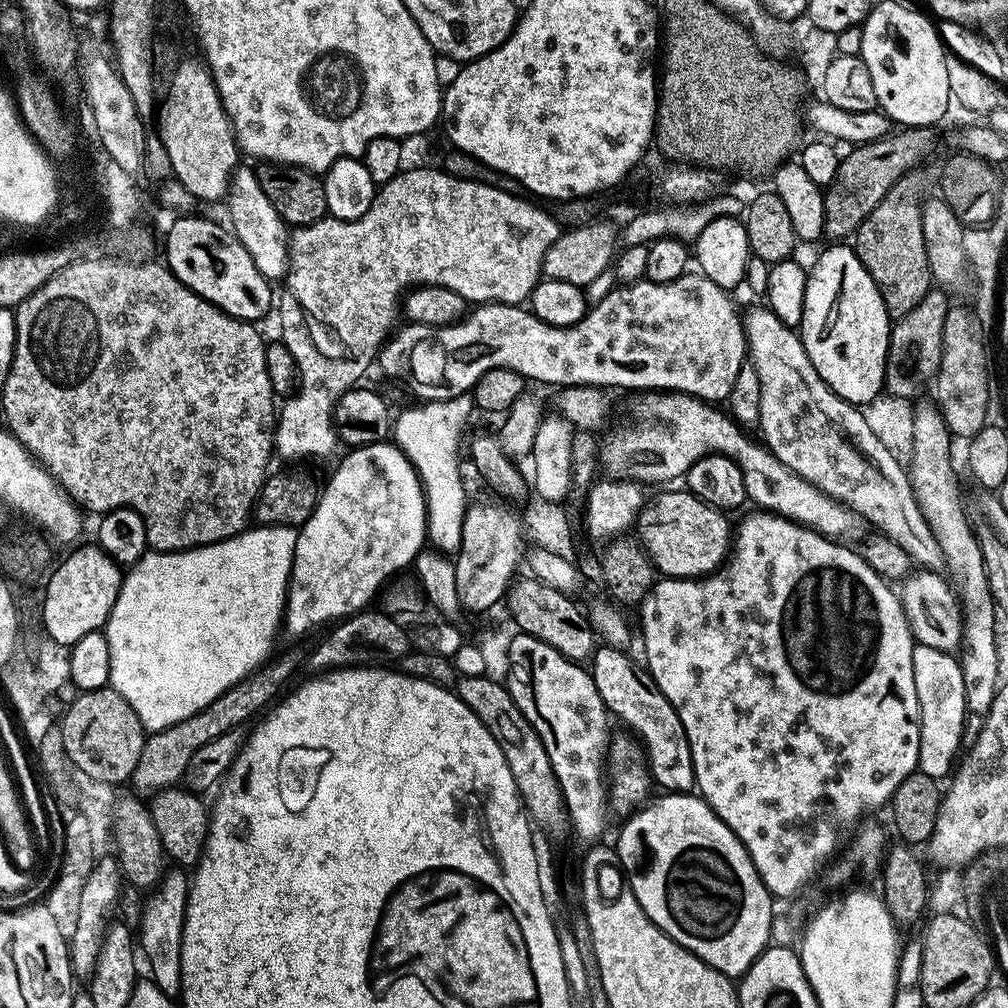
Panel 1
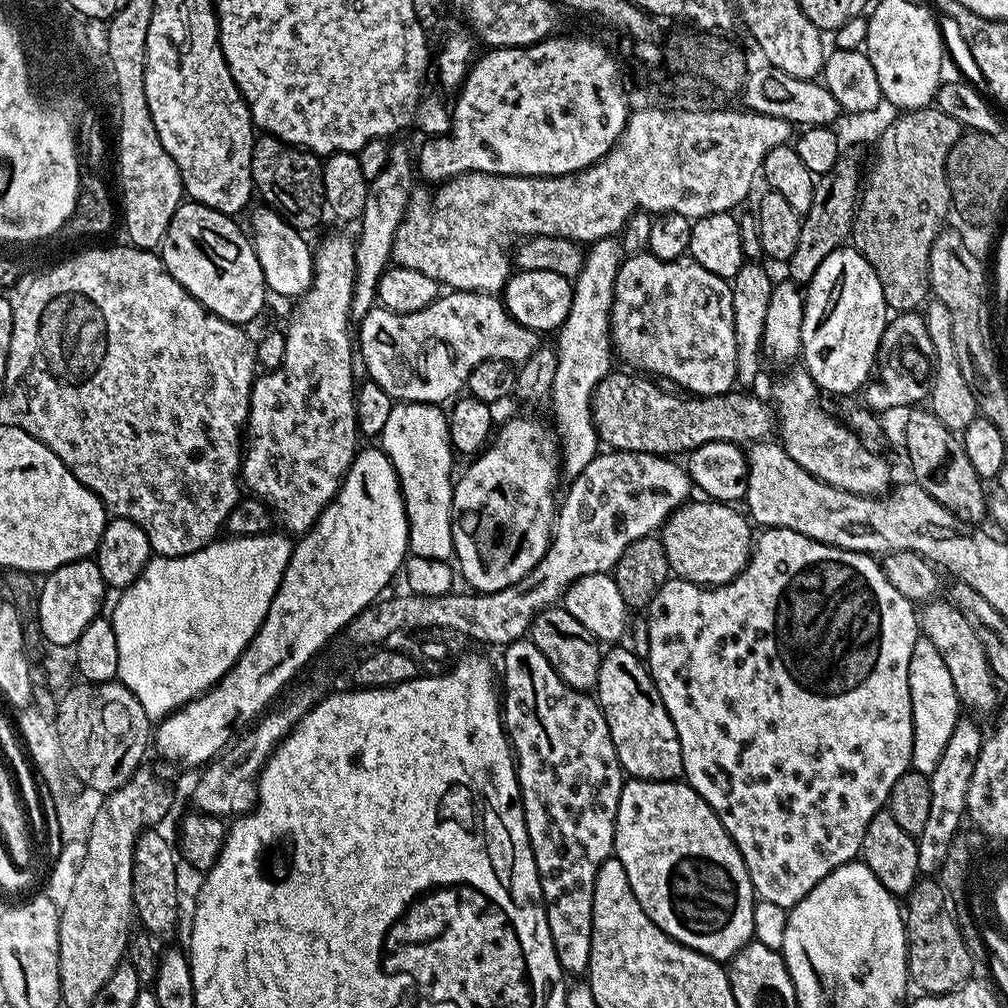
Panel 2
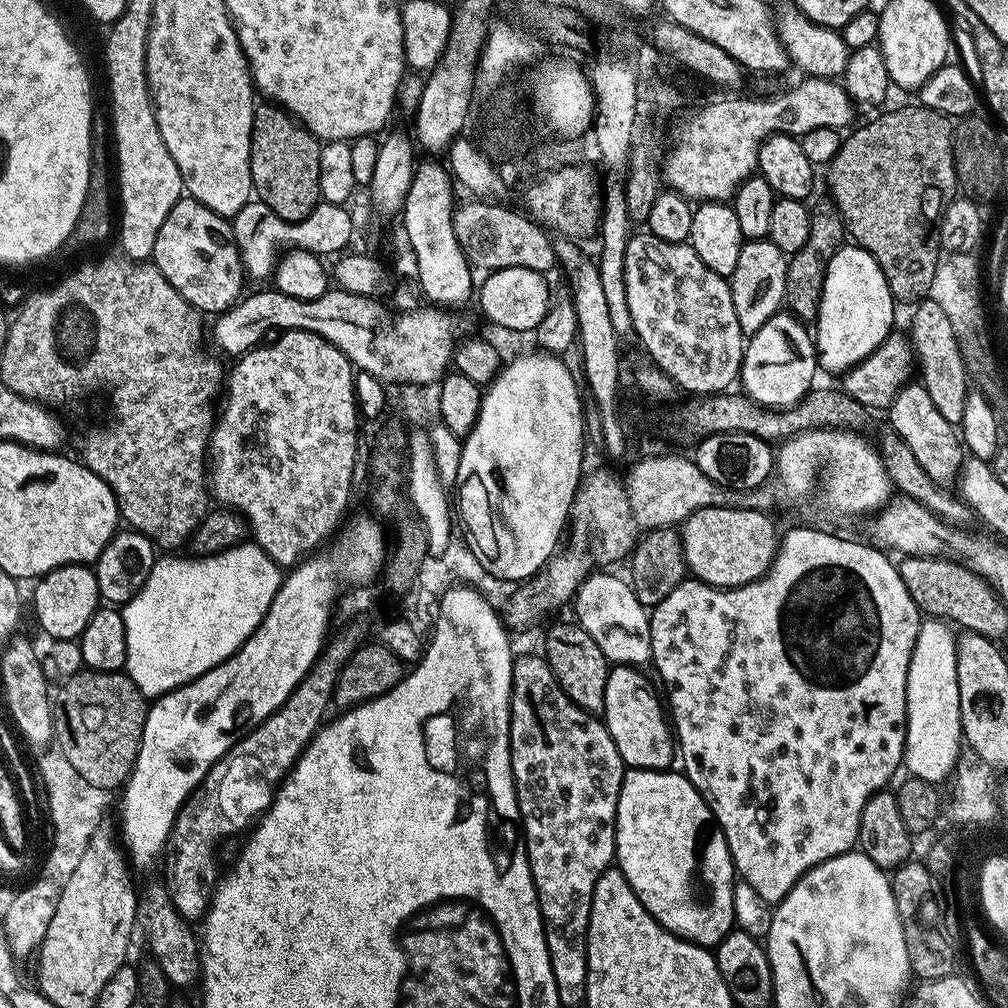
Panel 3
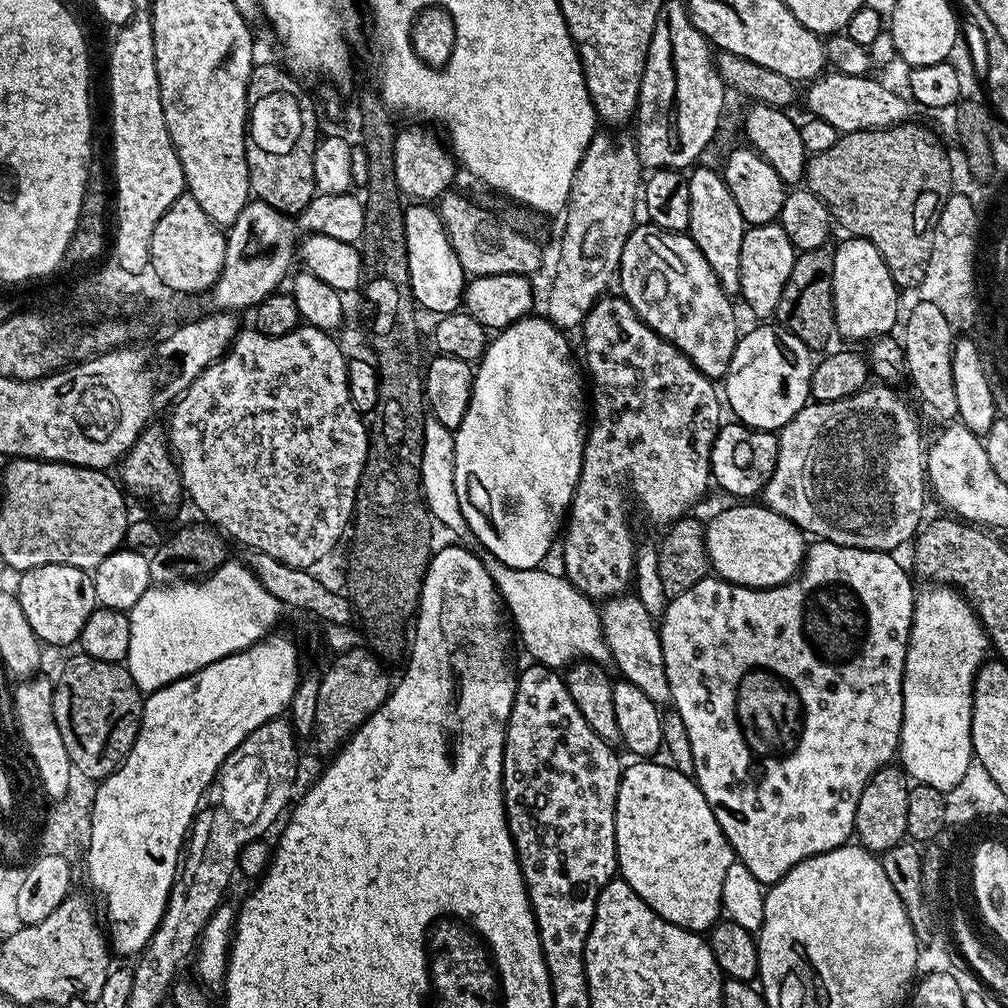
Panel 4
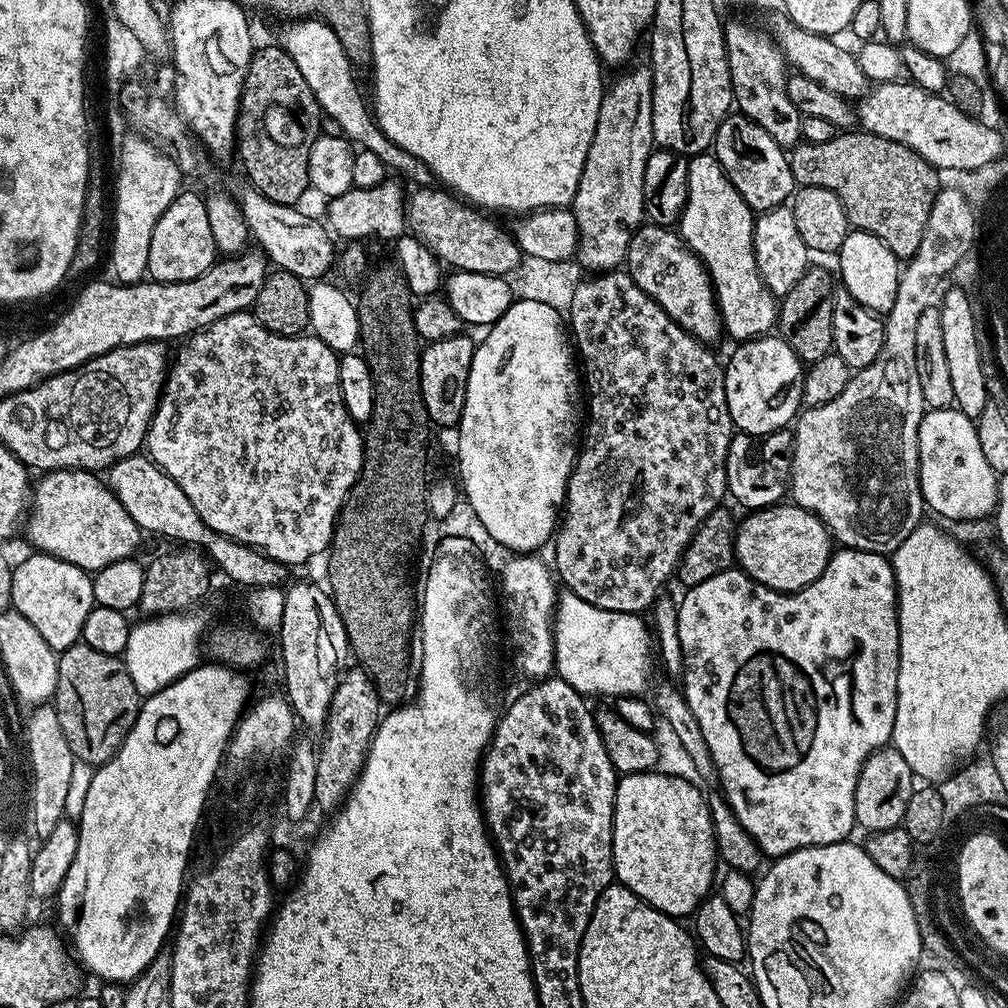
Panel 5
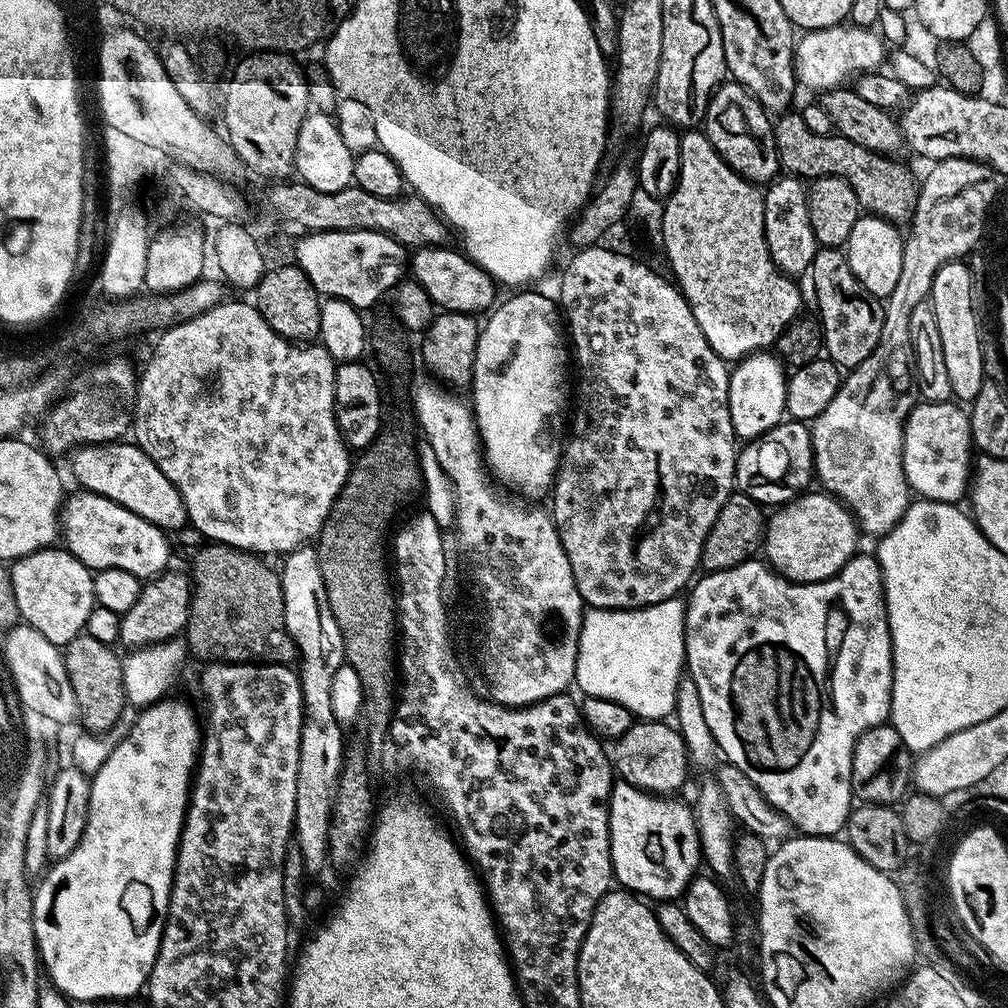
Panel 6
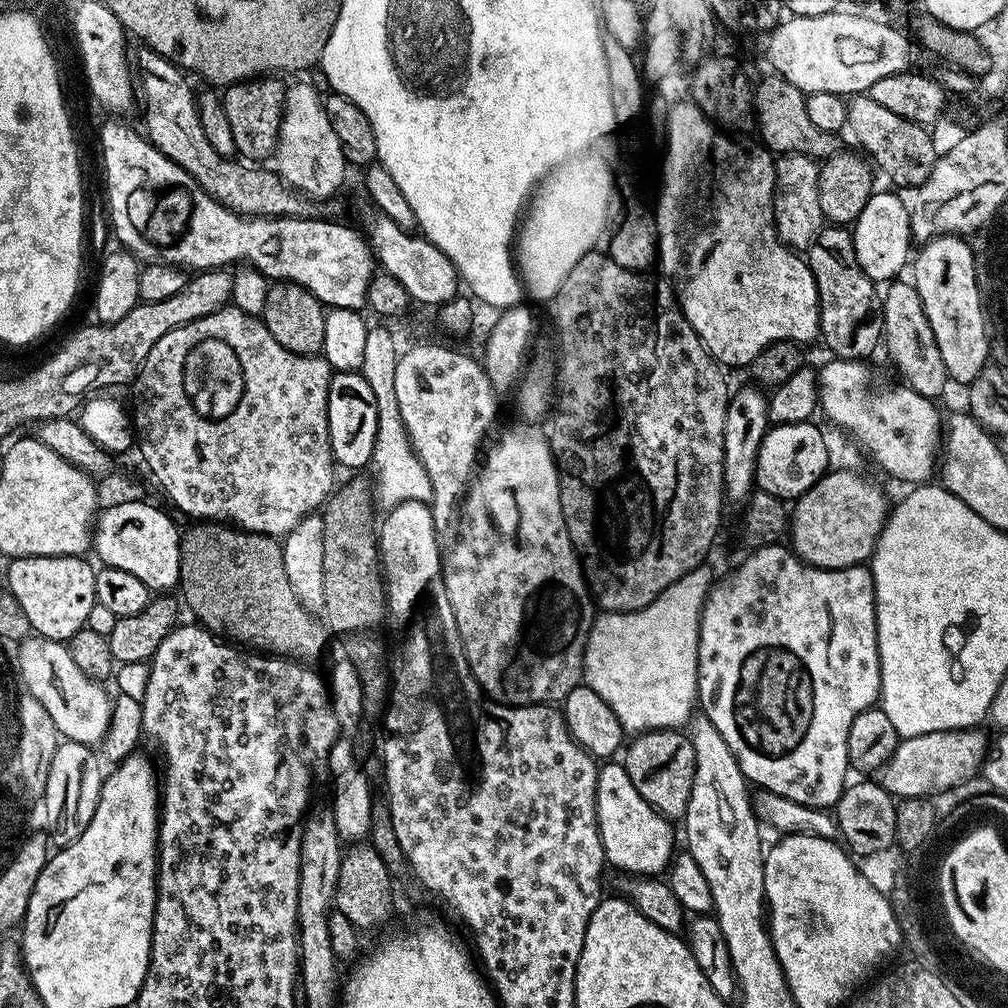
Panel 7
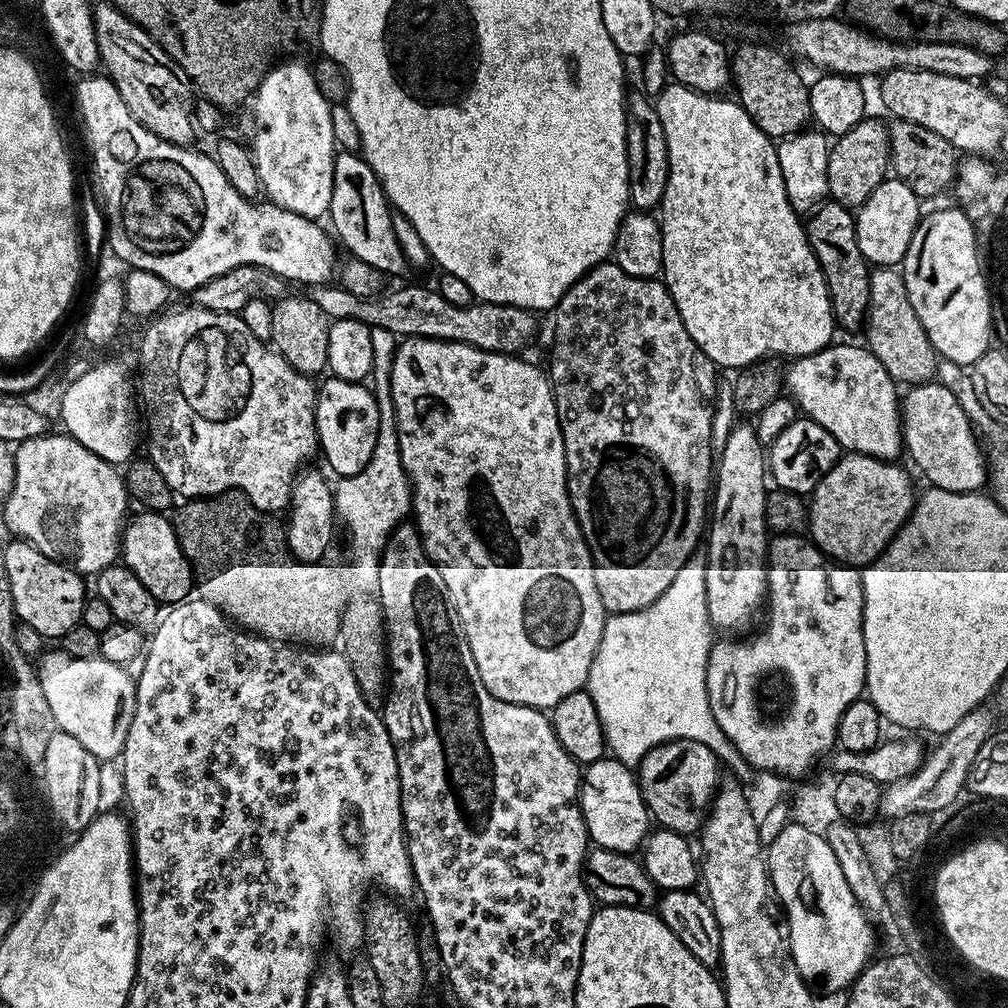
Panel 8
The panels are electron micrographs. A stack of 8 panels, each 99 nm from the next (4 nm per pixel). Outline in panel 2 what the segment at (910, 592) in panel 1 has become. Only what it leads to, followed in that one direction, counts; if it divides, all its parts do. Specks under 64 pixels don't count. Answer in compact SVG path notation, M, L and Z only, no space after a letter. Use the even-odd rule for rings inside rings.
M933 599L923 605L918 616L918 628L923 639L934 642L938 646L938 652L942 654L942 662L946 662L946 670L950 670L950 678L954 682L956 696L961 705L973 713L992 712L998 708L996 704L996 686L998 680L993 675L991 664L987 660L986 650L978 640L978 634L974 634L974 626L962 618L962 614L947 599Z

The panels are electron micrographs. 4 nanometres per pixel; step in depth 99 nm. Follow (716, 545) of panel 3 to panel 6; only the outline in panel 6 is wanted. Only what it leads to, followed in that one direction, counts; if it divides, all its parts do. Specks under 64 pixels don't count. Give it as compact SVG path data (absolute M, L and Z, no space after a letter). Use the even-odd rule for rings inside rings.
M805 491L787 504L779 505L773 511L776 513L767 517L764 530L763 559L773 572L796 584L818 582L838 574L858 552L858 525L851 510L830 492L812 491Z

